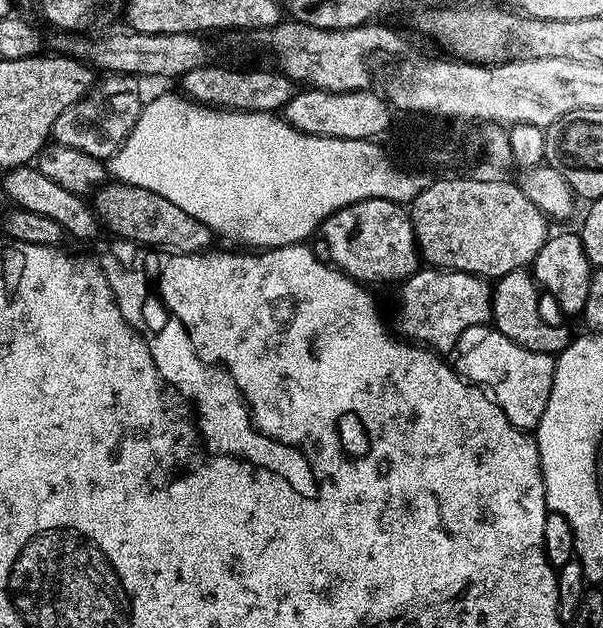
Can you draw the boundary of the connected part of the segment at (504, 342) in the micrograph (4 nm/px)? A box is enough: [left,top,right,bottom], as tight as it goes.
[461,329,555,431]

